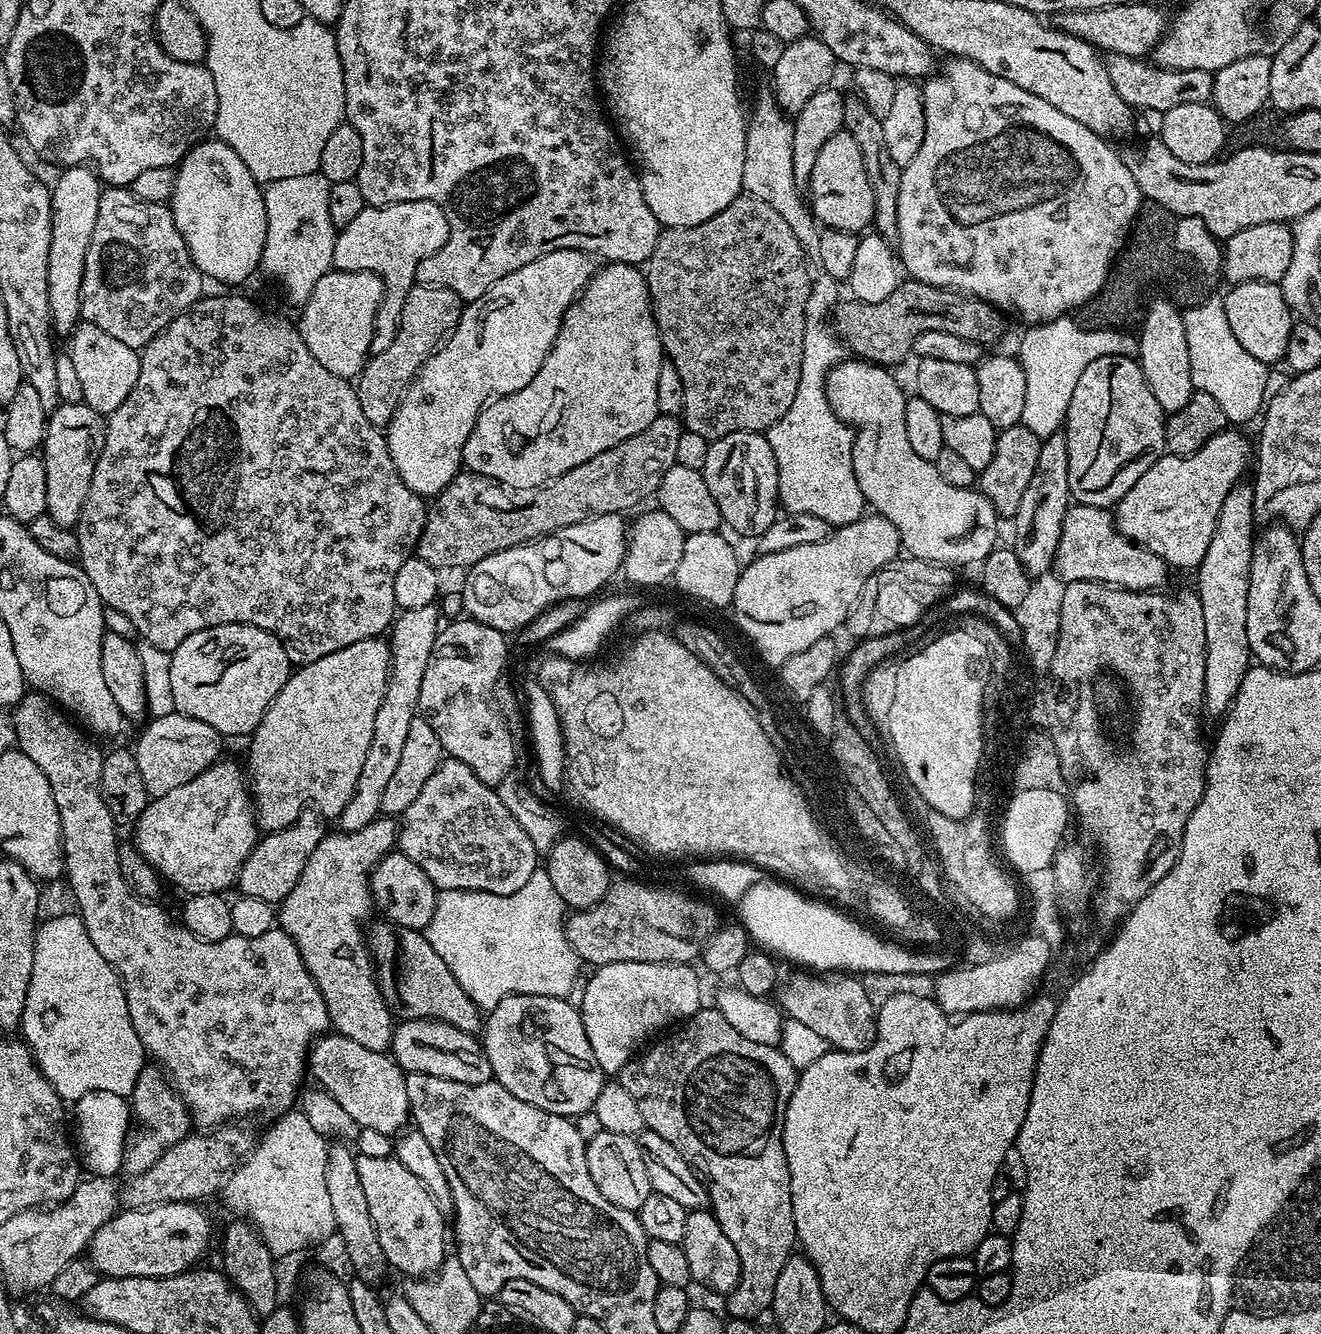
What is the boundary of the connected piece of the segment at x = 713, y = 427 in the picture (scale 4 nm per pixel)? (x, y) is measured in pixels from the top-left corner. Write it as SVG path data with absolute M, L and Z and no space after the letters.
M741 194L726 206L726 210L718 210L714 218L706 218L706 222L698 222L698 226L682 226L681 228L664 228L658 242L654 246L654 254L650 254L646 265L648 293L652 299L652 313L656 319L656 329L660 332L660 344L664 348L665 357L678 370L682 378L682 398L684 410L682 424L694 434L702 434L702 438L714 441L726 438L726 434L739 432L767 433L768 429L790 410L790 402L794 402L794 394L798 394L798 378L802 378L802 346L804 345L804 315L806 302L812 289L812 272L804 259L804 248L794 238L794 230L780 215L762 198L754 198Z

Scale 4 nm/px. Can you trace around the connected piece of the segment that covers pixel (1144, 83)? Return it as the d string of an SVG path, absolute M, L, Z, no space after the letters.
M1109 53L1104 61L1110 82L1122 100L1133 109L1158 109L1165 112L1175 106L1182 106L1183 103L1207 103L1212 97L1215 75L1206 70L1174 70L1150 63L1141 57L1112 53Z

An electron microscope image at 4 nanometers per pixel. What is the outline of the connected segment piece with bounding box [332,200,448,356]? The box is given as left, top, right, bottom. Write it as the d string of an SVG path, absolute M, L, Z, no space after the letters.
M407 200L397 204L381 204L379 206L366 206L353 218L346 227L339 229L334 242L334 258L332 266L338 272L373 272L384 283L384 297L374 322L374 338L370 342L371 355L382 354L394 342L394 334L402 318L402 306L406 306L406 294L416 284L416 271L418 262L422 258L436 255L438 250L448 240L448 219L440 204L432 200Z

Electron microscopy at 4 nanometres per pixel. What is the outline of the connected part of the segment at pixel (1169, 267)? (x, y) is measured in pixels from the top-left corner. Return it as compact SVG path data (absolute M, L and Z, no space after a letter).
M1144 200L1136 213L1136 222L1116 261L1108 280L1093 300L1079 309L1078 320L1090 331L1128 326L1136 316L1140 295L1151 284L1165 284L1172 293L1170 299L1181 309L1202 303L1222 284L1224 253L1221 241L1206 230L1204 223L1193 216L1175 216L1158 202Z

